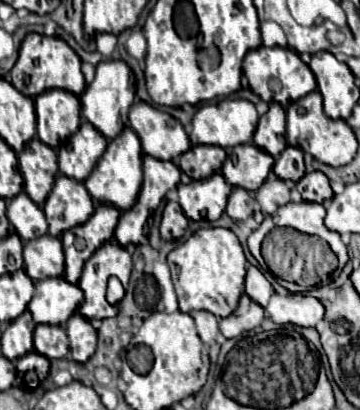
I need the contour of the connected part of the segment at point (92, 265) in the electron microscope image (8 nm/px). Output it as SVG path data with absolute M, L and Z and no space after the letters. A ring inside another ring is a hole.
M106 241L104 245L100 245L100 249L96 249L94 255L86 261L82 277L78 281L78 287L84 291L84 301L80 303L78 311L86 319L114 317L118 313L118 307L106 301L106 283L108 277L114 275L127 287L130 269L132 255L126 251L126 247L114 241Z

